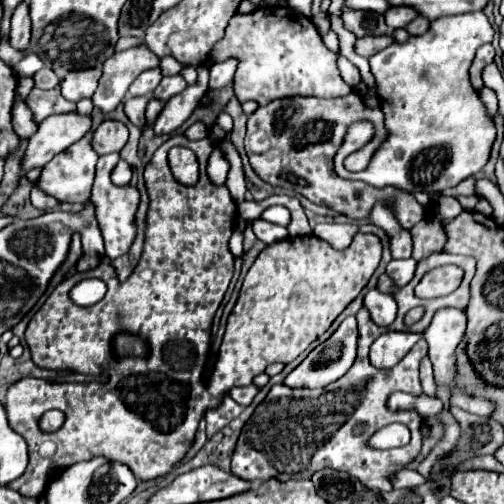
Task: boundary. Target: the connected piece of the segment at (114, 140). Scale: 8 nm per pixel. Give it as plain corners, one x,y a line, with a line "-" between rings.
102,121
98,129
92,133
92,149
98,155
108,155
120,151
128,141
128,129
120,121

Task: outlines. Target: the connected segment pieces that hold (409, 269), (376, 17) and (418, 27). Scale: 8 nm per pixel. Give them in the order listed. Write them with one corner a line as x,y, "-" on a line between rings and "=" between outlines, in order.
400,259
400,261
390,261
386,267
386,275
394,281
396,287
404,287
412,281
416,271
416,261
414,259
=
342,7
340,13
344,29
352,31
356,37
366,37
366,35
384,35
390,33
384,17
374,11
360,11
360,9
350,9
=
416,17
406,29
408,29
410,35
420,35
420,33
428,31
428,25
430,25
430,21
426,17

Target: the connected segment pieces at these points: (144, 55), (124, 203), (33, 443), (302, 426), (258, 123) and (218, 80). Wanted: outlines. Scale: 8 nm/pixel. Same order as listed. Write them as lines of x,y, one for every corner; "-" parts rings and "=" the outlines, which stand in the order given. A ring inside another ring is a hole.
136,47
122,53
114,53
104,61
102,77
98,89
92,97
94,107
102,113
114,111
120,103
124,103
128,87
132,81
146,69
158,67
158,57
148,47
=
96,165
96,181
92,187
92,203
96,205
96,217
100,223
100,231
104,235
104,243
106,243
106,255
110,259
116,259
120,255
126,255
136,239
136,211
140,205
140,193
138,191
128,191
130,187
118,187
110,181
110,173
112,169
104,169
100,165
=
182,133
172,135
152,157
146,165
144,179
150,195
150,209
148,209
148,229
146,229
146,243
142,257
128,277
128,281
120,283
108,257
100,259
100,265
86,273
76,273
62,281
42,309
32,317
26,329
26,341
32,351
32,361
44,369
56,371
74,371
82,375
94,377
90,383
50,383
44,379
24,377
18,383
10,385
6,395
6,415
10,427
24,437
28,443
30,463
26,473
12,481
8,487
26,495
26,497
40,497
48,485
48,471
50,469
66,469
78,461
88,461
92,457
104,455
110,461
126,463
140,481
156,479
166,475
190,449
194,441
194,433
198,429
200,419
204,417
206,409
216,407
222,401
222,395
228,393
234,385
250,385
258,373
274,363
290,363
294,361
312,341
316,341
322,333
328,331
332,321
346,309
346,305
356,299
356,295
366,287
368,279
376,271
382,245
380,239
372,233
356,233
354,241
348,249
338,251
326,241
308,235
308,237
288,237
284,241
268,245
250,267
246,281
242,285
240,297
236,307
232,309
224,333
224,341
220,351
216,353
216,373
214,377
204,379
206,359
210,353
210,325
214,319
216,309
222,303
222,297
230,285
234,257
228,249
228,239
232,235
232,225
238,219
236,203
226,185
212,185
206,175
206,159
212,153
212,141
206,137
202,141
188,141
-
174,145
188,145
188,149
196,151
200,161
200,179
196,185
182,185
174,179
168,167
168,149
-
98,277
108,285
104,301
98,301
92,307
78,307
70,299
70,289
86,279
-
118,331
128,331
132,335
142,337
144,341
144,355
118,355
114,347
114,335
-
60,409
66,419
58,431
44,433
40,429
40,417
50,411
-
42,441
54,441
56,453
52,457
42,457
38,447
=
360,309
356,313
356,319
358,355
348,373
322,389
290,389
288,413
282,413
282,409
278,409
276,415
262,417
262,425
258,421
260,417
250,417
232,455
232,473
246,481
252,481
252,487
258,487
268,479
308,479
316,471
330,467
358,477
368,489
392,489
388,477
394,471
402,469
408,461
416,459
416,455
420,453
422,417
416,411
390,411
386,407
386,401
394,391
422,395
418,365
426,357
428,345
424,339
420,339
398,365
394,365
392,369
376,369
368,361
368,349
382,331
388,331
388,327
374,325
366,309
-
388,423
404,423
412,433
410,443
406,447
386,451
370,449
366,445
370,435
=
348,93
346,97
338,99
320,99
316,97
284,97
270,101
264,107
258,107
248,117
248,157
250,165
258,175
262,175
264,181
276,187
292,189
312,203
326,205
346,217
352,219
366,219
370,215
370,209
374,201
392,197
394,199
394,211
406,229
412,229
418,221
426,219
428,207
422,207
412,193
404,193
396,187
384,187
376,189
364,181
348,181
336,175
334,171
334,155
342,143
342,137
350,123
370,119
376,127
376,132
363,147
363,162
368,162
388,135
388,129
384,129
384,113
380,107
368,107
364,103
364,97
360,93
-
314,99
314,105
312,105
-
266,143
270,149
256,149
254,145
-
252,145
252,147
250,147
-
260,163
260,165
258,165
=
228,59
228,61
214,63
210,67
210,89
220,89
220,87
228,85
234,79
236,65
238,65
236,59

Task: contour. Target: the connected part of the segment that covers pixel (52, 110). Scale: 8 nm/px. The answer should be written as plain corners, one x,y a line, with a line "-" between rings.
32,89
30,95
26,97
26,105
34,115
34,121
40,123
50,115
60,115
60,113
74,113
76,111
76,103
64,101
62,93
58,89

